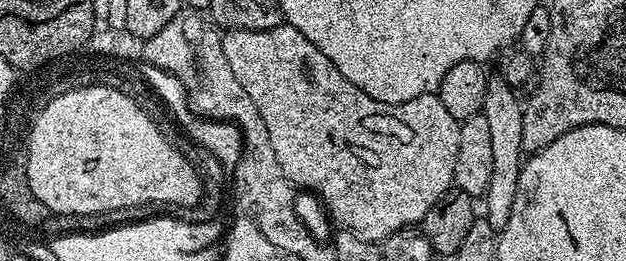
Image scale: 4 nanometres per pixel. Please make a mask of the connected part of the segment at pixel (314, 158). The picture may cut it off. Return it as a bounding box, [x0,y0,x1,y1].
[222,24,459,242]

